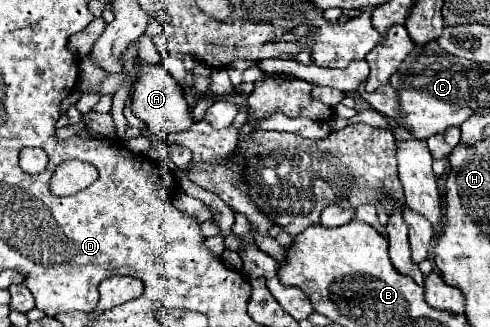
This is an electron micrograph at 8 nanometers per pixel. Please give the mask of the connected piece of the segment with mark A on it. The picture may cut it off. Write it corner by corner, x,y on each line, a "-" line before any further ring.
143,64
137,80
133,84
131,92
131,112
141,118
151,132
181,132
189,130
193,124
191,110
187,106
187,100
183,98
183,90
179,82
171,76
171,72
165,68
165,64

